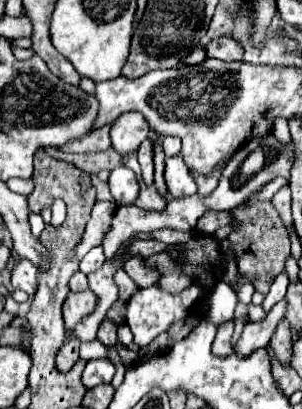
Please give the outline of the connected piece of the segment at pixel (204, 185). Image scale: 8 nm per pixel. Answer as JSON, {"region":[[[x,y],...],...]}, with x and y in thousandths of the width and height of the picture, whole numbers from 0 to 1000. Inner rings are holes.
{"region":[[[709,421],[702,430],[675,435],[675,430],[642,430],[649,435],[649,450],[656,450],[656,474],[662,479],[689,479],[689,469],[709,469],[709,460],[722,455],[722,435],[728,425]]]}

